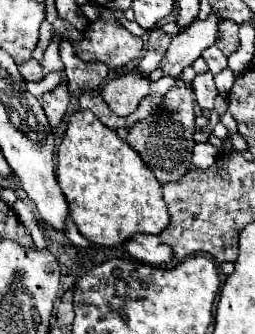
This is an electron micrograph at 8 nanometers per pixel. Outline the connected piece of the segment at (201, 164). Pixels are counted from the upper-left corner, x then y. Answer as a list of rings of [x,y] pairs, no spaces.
[[[196,143],[192,153],[192,165],[190,169],[208,169],[216,161],[218,149],[214,149],[210,143]]]

